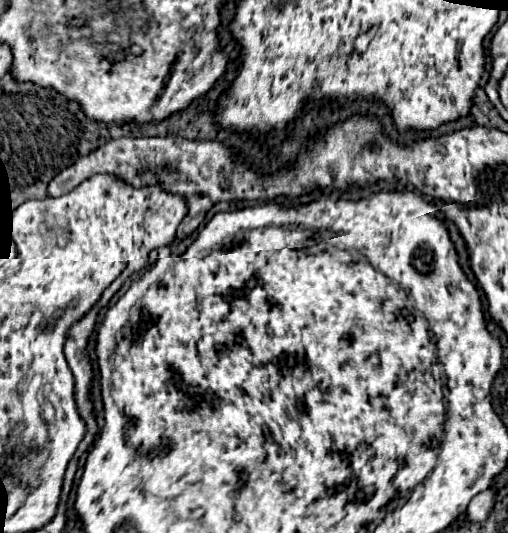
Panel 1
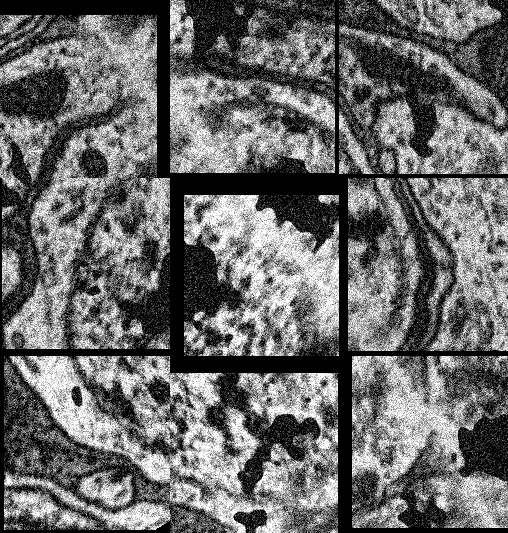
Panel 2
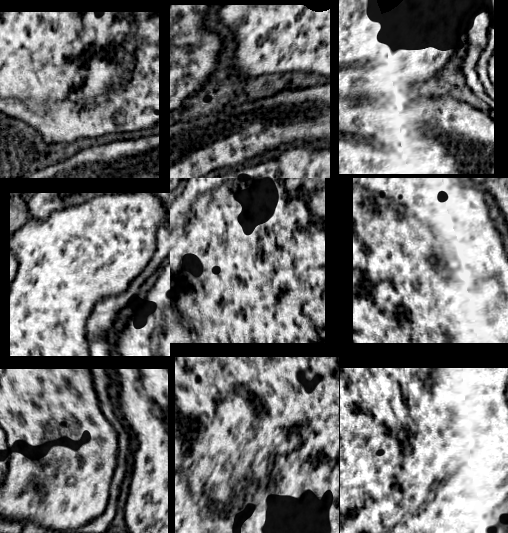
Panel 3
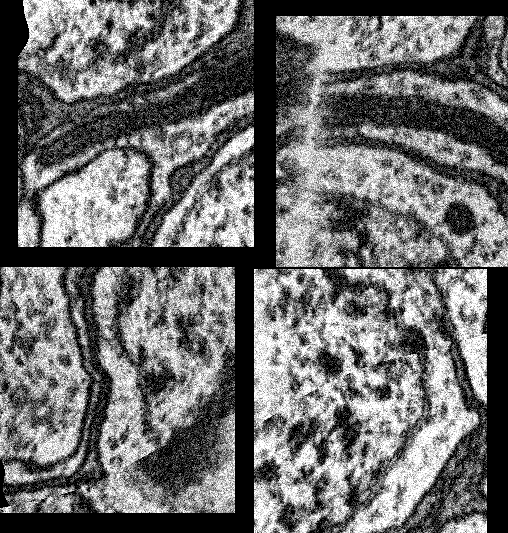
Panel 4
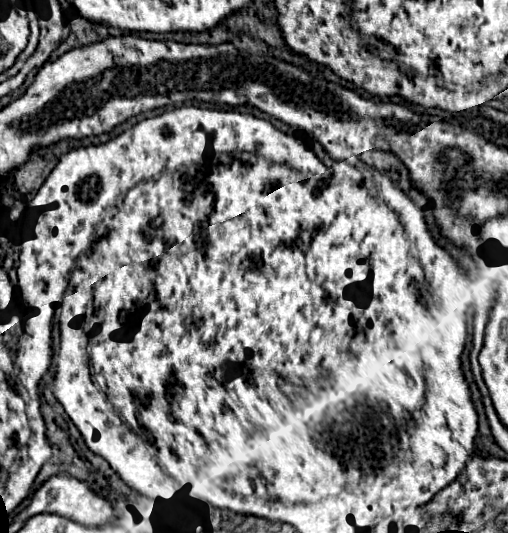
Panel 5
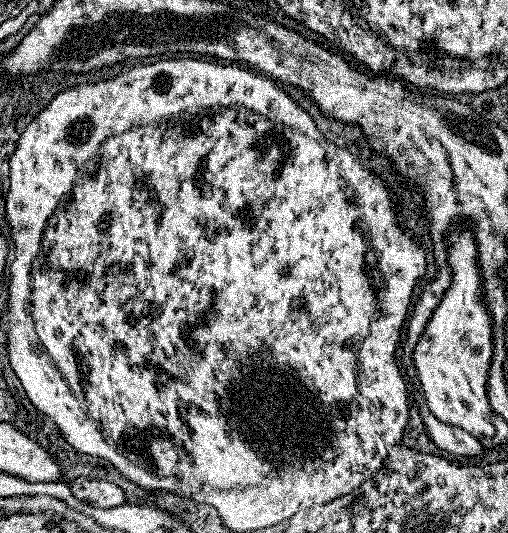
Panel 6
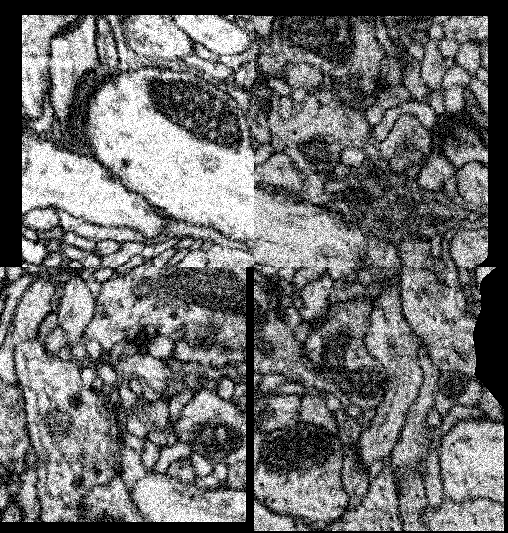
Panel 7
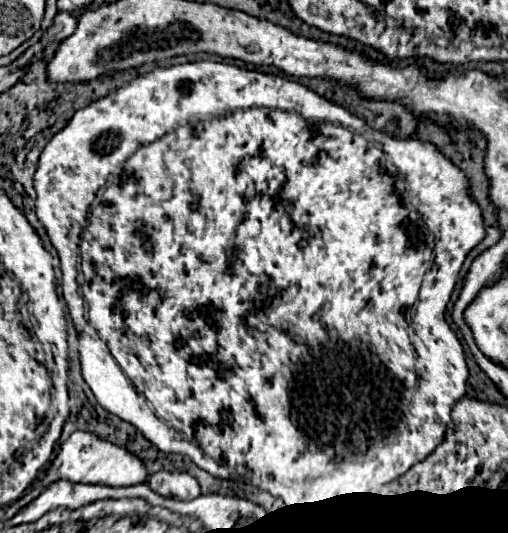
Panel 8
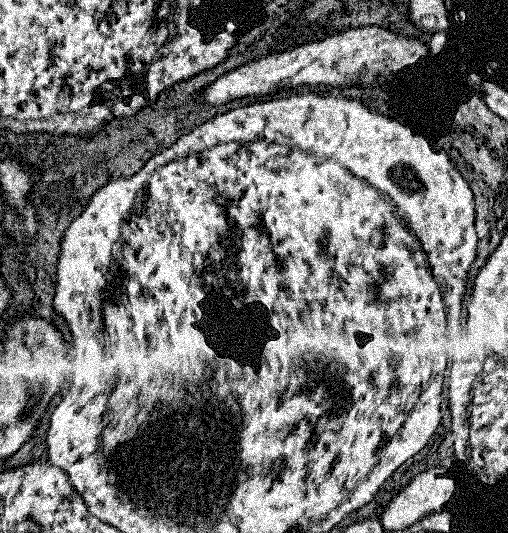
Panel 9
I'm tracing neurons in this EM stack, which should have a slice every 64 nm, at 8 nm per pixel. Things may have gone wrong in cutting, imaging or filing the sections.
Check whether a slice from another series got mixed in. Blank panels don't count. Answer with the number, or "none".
7

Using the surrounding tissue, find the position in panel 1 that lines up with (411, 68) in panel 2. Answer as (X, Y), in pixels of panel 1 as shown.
(142, 166)

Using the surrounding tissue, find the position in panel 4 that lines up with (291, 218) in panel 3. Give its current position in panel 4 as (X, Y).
(336, 244)

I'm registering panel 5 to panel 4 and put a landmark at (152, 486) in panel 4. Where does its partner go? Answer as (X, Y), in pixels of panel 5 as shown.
(386, 462)

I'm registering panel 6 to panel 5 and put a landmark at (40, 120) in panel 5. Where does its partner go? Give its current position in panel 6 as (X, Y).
(37, 60)

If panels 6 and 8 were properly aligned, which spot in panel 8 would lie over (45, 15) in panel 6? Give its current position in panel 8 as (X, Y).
(61, 38)

